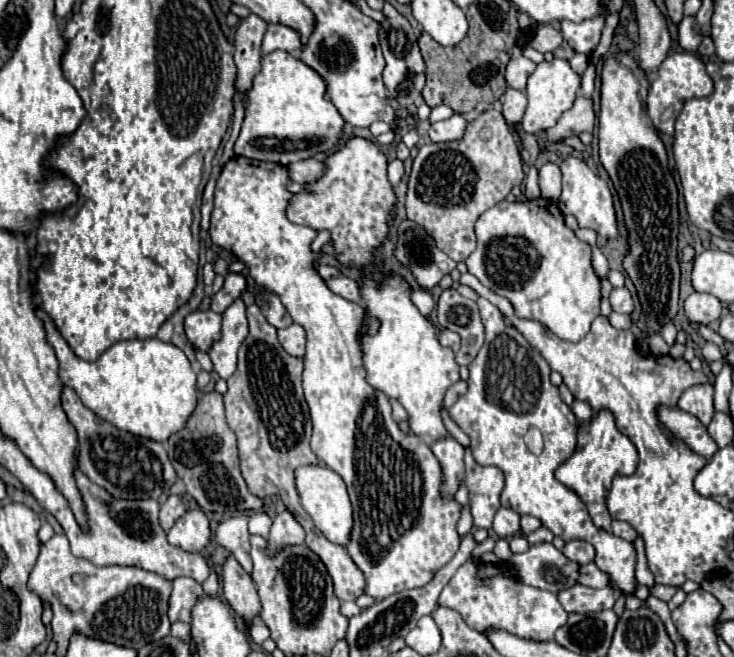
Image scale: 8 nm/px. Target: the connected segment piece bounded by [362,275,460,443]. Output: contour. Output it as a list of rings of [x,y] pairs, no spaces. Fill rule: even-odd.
[[[394,275],[382,287],[372,279],[362,281],[362,295],[366,311],[382,323],[376,335],[362,341],[366,381],[406,409],[408,425],[418,437],[428,437],[430,443],[450,437],[442,423],[442,401],[446,389],[460,379],[454,353],[438,343],[432,323],[410,301],[410,287],[402,277]]]

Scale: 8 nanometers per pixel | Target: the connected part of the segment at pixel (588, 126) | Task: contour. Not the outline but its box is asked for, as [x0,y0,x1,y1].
[538,95,594,143]

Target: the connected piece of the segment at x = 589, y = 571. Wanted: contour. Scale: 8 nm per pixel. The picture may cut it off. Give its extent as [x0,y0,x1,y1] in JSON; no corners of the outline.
[578,563,608,587]

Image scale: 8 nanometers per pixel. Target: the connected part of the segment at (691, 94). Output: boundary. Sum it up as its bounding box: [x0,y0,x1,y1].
[646,51,714,135]

